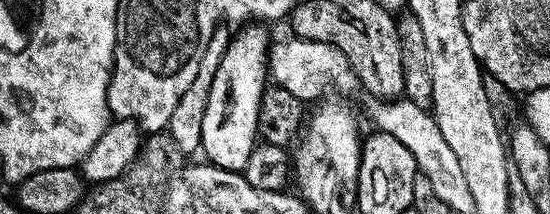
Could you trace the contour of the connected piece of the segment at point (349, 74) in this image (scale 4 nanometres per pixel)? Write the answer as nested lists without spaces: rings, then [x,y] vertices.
[[[288,32],[285,33],[274,34],[267,58],[270,78],[278,88],[290,91],[291,95],[295,95],[302,103],[320,100],[325,95],[325,87],[337,90],[341,95],[349,95],[345,93],[360,88],[360,81],[350,61],[333,44],[294,38],[290,37]]]

